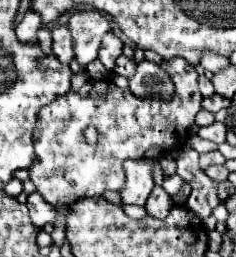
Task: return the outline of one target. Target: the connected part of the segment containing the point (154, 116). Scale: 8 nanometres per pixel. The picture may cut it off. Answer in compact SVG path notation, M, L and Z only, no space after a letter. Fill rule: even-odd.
M184 58L160 62L160 68L164 68L174 84L168 102L136 98L130 90L118 88L112 80L88 80L82 88L70 88L66 94L38 110L34 148L44 148L44 154L40 154L40 162L28 172L48 204L70 206L74 202L60 200L78 202L82 198L96 198L106 190L118 192L124 186L122 162L142 158L152 146L158 146L160 150L178 150L184 146L188 132L194 126L194 116L202 106L202 94L196 84L198 74ZM90 124L98 130L98 142L94 146L84 140L84 130Z

